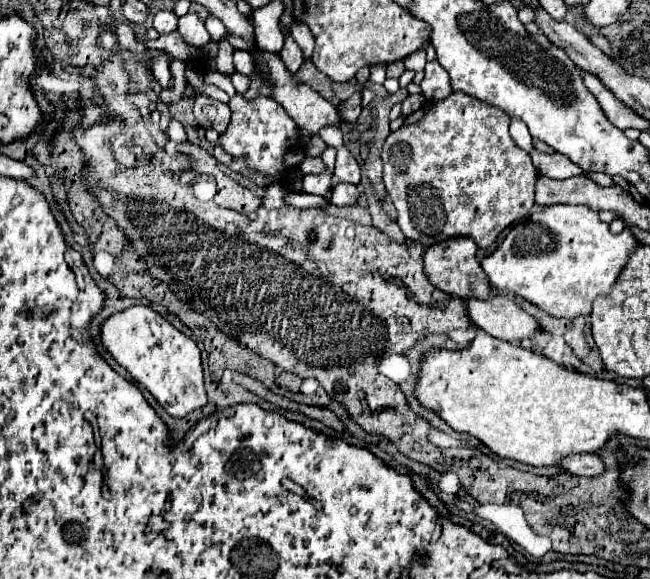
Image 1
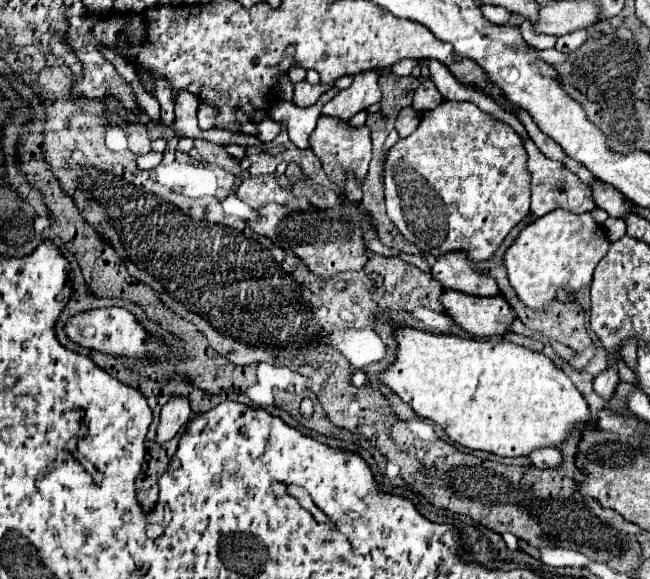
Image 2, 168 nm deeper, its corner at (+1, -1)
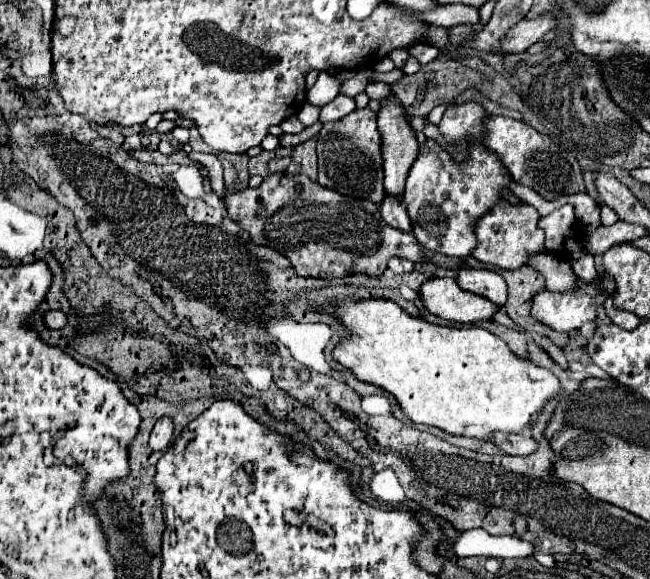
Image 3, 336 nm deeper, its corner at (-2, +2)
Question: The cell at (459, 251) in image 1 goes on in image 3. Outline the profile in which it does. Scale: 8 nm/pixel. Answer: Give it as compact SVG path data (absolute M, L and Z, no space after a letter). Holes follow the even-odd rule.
M459 269L457 271L457 283L461 289L483 295L491 299L495 305L505 305L507 301L507 285L501 275L491 275L487 269Z

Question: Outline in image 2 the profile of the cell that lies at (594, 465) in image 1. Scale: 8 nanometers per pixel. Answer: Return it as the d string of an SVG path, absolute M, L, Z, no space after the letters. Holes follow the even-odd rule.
M538 448L536 452L532 452L532 456L528 456L528 460L536 468L558 468L562 462L562 456L556 448Z

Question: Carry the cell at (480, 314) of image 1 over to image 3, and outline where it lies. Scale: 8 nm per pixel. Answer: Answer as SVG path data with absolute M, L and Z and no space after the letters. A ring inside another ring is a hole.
M435 277L421 285L419 295L425 307L445 321L459 323L489 321L499 311L499 307L493 301L459 289L455 279Z

